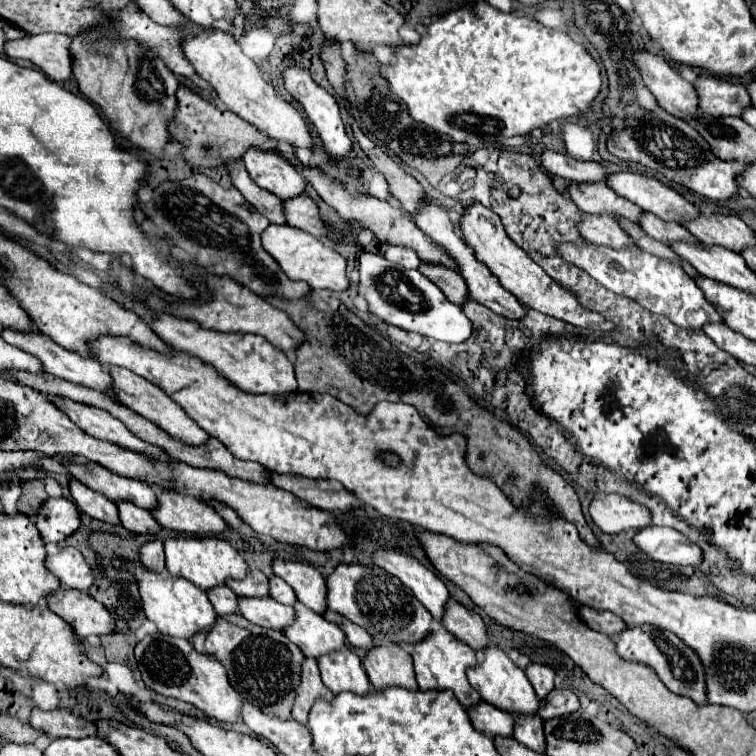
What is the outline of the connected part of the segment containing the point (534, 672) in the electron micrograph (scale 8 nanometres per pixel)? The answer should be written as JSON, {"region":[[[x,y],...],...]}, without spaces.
{"region":[[[531,663],[525,669],[525,673],[527,673],[527,679],[531,681],[531,685],[533,685],[533,689],[535,689],[539,699],[547,697],[547,693],[553,691],[553,687],[555,687],[555,673],[553,673],[551,667],[539,665],[539,663]]]}

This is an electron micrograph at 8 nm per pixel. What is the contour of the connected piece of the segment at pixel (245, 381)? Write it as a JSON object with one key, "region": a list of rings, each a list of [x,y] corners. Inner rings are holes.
{"region":[[[161,313],[151,321],[151,329],[171,345],[171,349],[181,353],[191,353],[203,363],[217,369],[221,377],[231,381],[237,389],[251,395],[283,395],[297,391],[293,363],[283,351],[273,347],[261,335],[243,335],[243,333],[219,333],[199,327],[195,321],[179,319],[169,313]]]}

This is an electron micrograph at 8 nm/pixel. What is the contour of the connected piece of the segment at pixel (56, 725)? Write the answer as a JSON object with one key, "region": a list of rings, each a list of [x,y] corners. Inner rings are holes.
{"region":[[[35,707],[29,715],[29,725],[33,729],[43,731],[49,739],[95,735],[95,725],[91,721],[87,721],[83,717],[77,717],[67,709],[41,711],[41,709]]]}

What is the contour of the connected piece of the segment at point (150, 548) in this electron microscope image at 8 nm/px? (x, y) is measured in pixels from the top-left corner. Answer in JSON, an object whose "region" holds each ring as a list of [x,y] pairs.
{"region":[[[149,541],[141,547],[141,563],[151,573],[165,573],[165,553],[161,541]]]}

